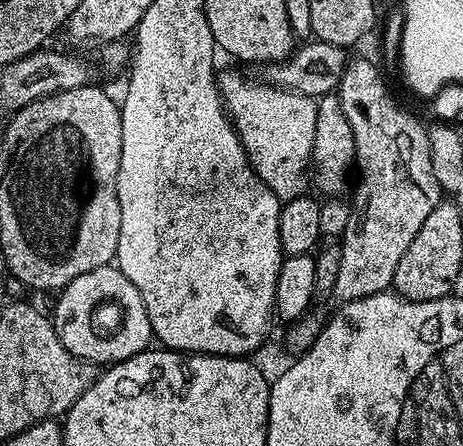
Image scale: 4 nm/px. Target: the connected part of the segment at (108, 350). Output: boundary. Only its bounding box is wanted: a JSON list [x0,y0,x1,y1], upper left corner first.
[50,267,154,365]

